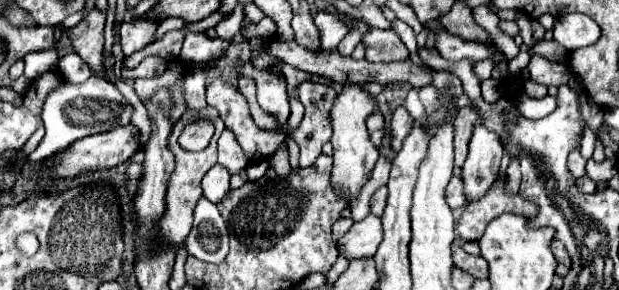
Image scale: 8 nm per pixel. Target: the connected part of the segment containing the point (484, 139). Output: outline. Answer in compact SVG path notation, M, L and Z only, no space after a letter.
M476 124L470 138L470 152L462 166L464 190L468 202L480 198L490 184L496 180L502 160L502 144L496 132L488 130L484 124Z

